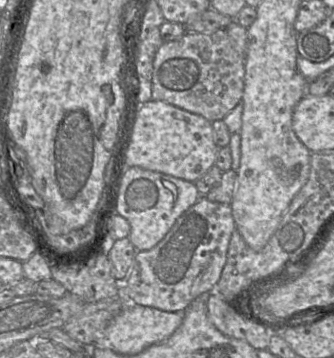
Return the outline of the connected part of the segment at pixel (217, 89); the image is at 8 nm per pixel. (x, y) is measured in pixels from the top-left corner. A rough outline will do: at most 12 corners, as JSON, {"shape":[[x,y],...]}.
{"shape":[[225,29],[153,61],[152,100],[210,122],[241,102],[245,54]]}

